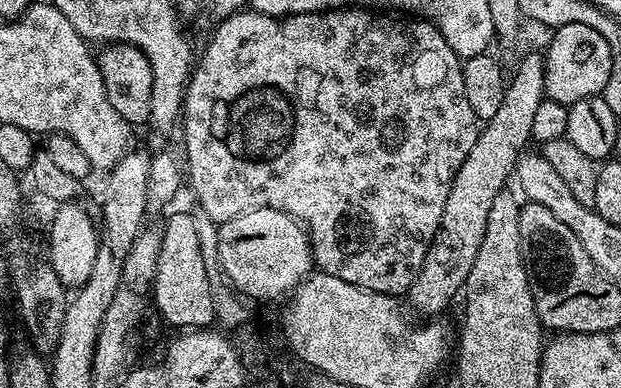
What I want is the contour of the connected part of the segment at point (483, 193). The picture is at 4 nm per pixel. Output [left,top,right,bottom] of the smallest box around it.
[409,51,545,317]

